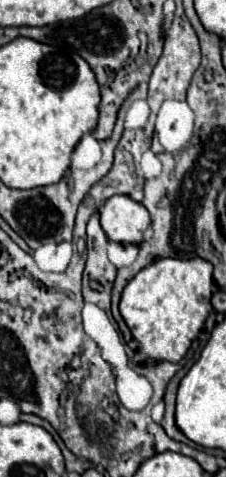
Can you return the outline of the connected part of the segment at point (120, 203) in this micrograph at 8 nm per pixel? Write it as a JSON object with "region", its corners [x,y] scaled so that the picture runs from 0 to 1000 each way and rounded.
{"region":[[[513,407],[442,436],[442,470],[478,503],[522,512],[619,512],[664,474],[664,449],[575,411]]]}

